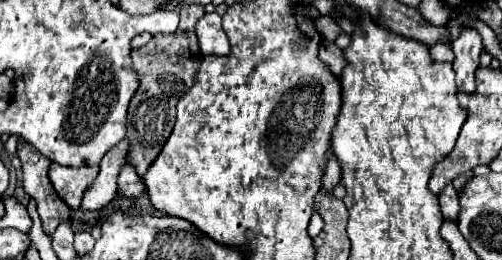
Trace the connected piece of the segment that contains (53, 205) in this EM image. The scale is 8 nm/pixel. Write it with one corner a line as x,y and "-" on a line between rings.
19,139
17,157
23,163
23,187
25,193
29,193
37,203
37,213
43,221
43,229
47,235
53,235
59,223
71,219
71,209
57,197
57,191
53,189
49,181
49,165
51,161
37,153
31,143

